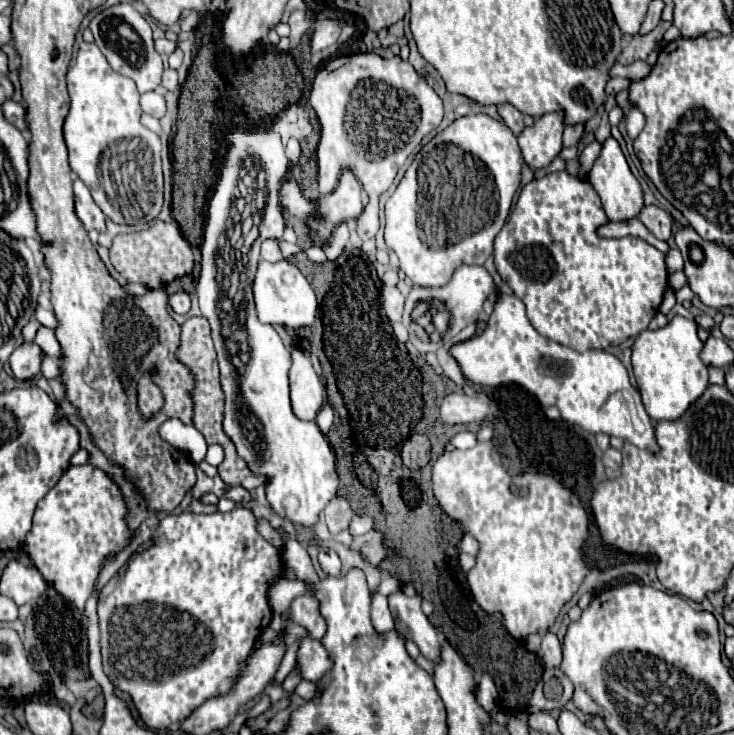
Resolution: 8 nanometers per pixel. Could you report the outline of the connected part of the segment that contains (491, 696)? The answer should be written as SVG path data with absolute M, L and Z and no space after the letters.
M483 674L483 678L479 678L479 686L477 686L477 700L485 710L491 710L495 706L497 700L497 688L491 680L489 674Z

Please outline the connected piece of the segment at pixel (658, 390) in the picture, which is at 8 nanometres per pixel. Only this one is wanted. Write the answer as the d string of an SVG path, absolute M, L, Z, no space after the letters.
M675 316L661 330L643 330L633 344L633 374L643 406L653 422L679 420L693 400L699 400L709 386L709 372L701 360L703 342L697 336L697 324Z

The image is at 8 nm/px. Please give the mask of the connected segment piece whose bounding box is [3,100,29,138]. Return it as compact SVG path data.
M7 100L3 104L3 112L5 112L5 118L13 126L17 126L25 138L29 138L29 126L27 126L27 120L25 120L25 106L17 104L15 100Z

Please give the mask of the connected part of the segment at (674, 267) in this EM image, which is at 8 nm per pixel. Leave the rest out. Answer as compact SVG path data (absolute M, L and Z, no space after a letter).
M669 250L669 252L667 252L667 272L669 272L669 276L671 276L671 274L675 274L677 270L683 270L681 252L679 252L679 250Z

